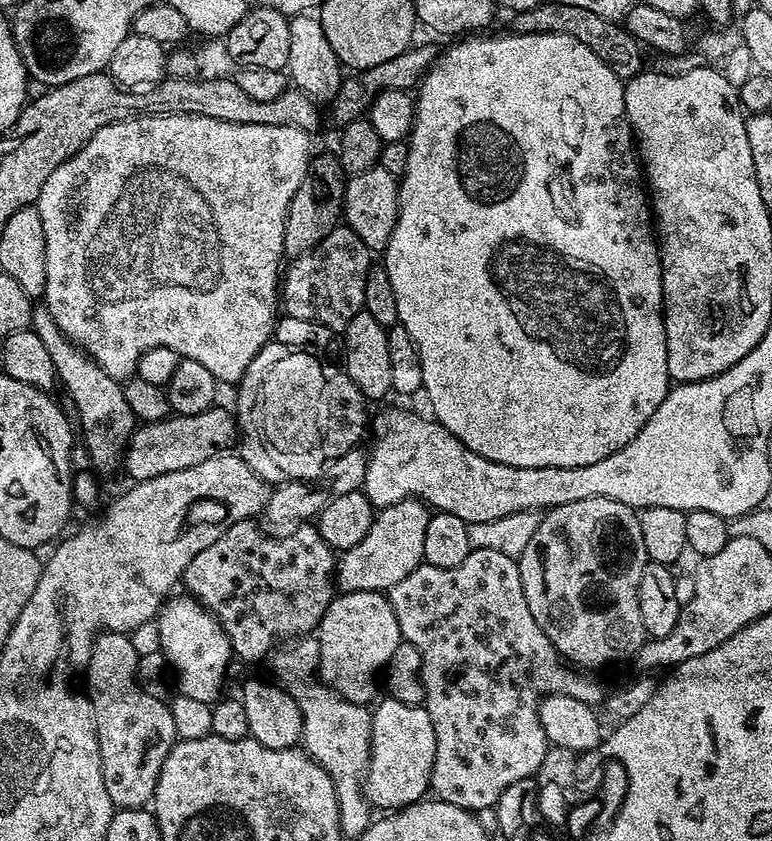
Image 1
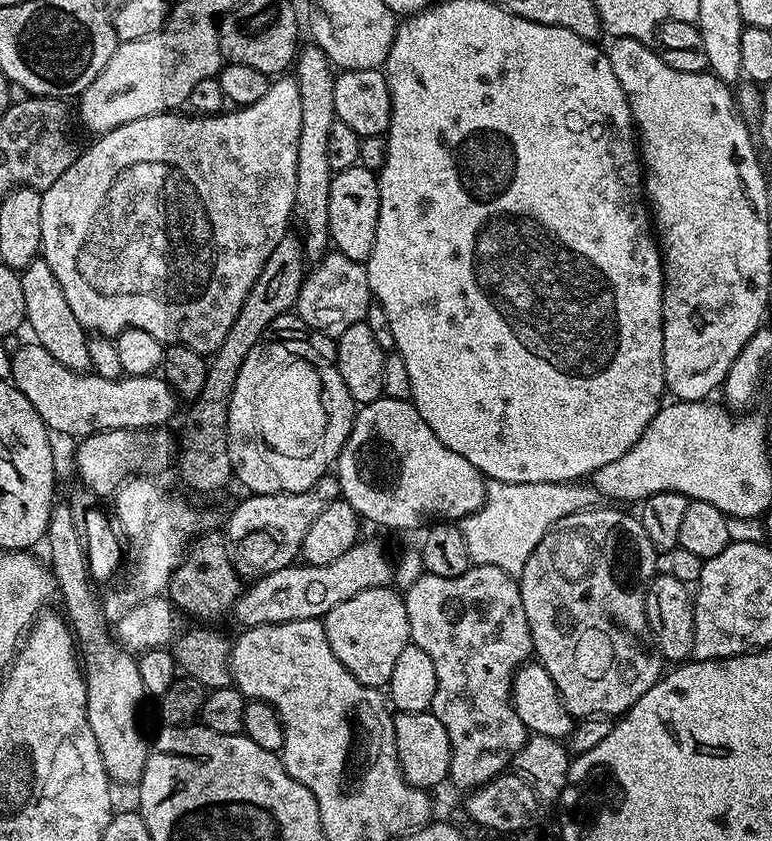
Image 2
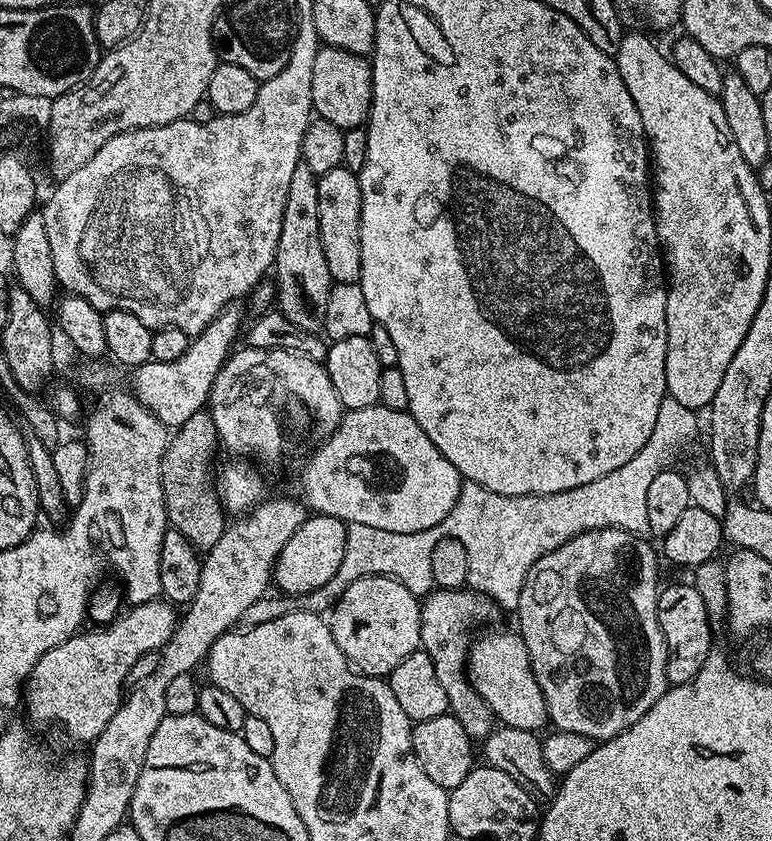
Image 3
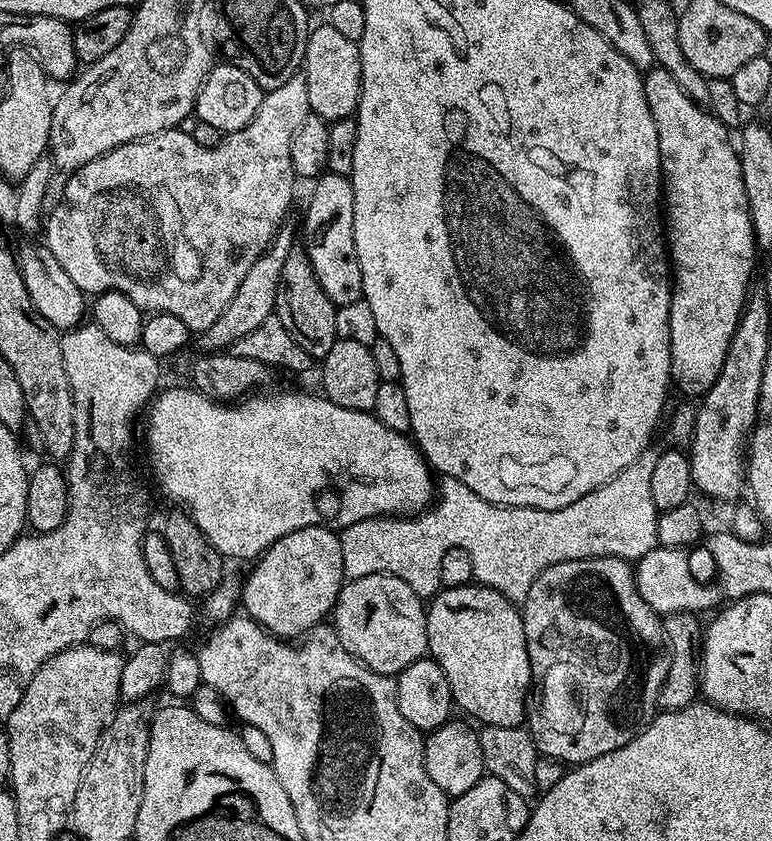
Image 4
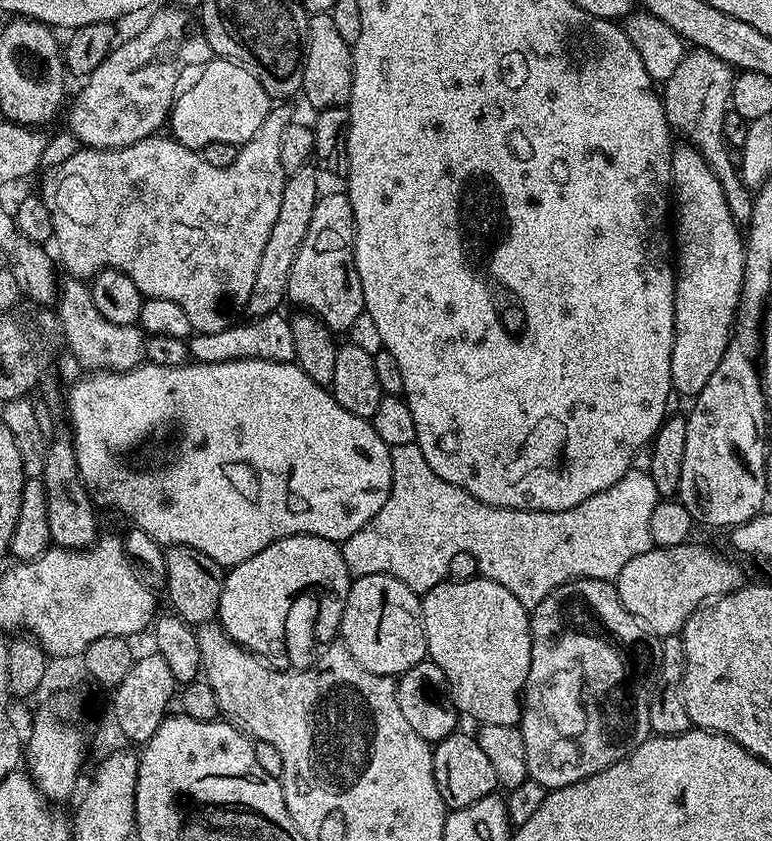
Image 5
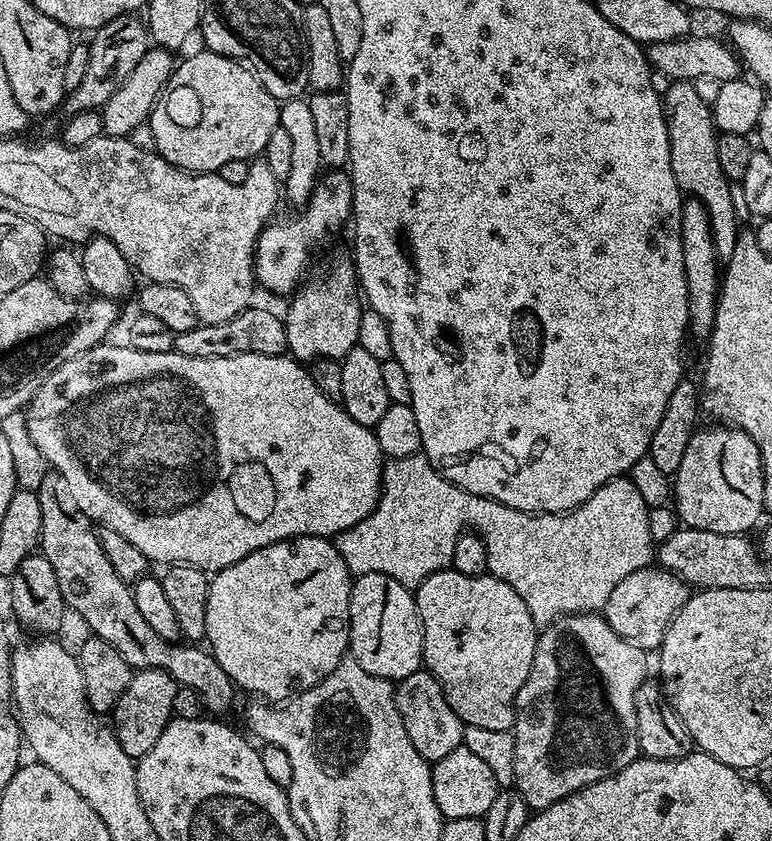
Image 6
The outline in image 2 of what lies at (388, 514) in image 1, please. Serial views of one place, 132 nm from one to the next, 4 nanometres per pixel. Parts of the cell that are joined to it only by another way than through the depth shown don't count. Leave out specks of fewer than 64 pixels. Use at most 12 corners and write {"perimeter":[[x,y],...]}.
{"perimeter":[[356,543],[332,563],[257,577],[232,611],[239,627],[321,619],[393,563]]}

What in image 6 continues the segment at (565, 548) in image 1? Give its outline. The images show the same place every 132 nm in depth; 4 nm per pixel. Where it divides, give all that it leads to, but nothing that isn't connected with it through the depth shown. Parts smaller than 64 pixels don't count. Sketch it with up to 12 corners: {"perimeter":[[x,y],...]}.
{"perimeter":[[594,612],[536,637],[516,695],[529,809],[640,755],[649,653]]}

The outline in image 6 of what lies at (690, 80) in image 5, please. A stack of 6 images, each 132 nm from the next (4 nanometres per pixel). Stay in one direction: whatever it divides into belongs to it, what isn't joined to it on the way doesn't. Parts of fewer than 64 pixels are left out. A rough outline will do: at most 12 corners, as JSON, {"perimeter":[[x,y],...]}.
{"perimeter":[[695,83],[663,89],[670,166],[710,218],[720,262],[742,217],[718,162],[709,101]]}

